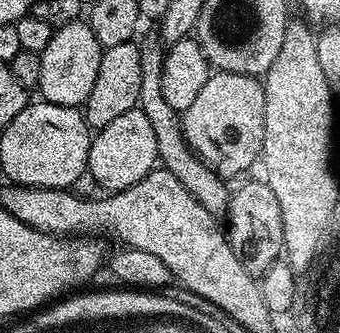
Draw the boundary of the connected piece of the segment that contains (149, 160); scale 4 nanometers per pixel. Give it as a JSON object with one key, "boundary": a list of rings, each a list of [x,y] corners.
{"boundary":[[[139,106],[126,110],[119,118],[114,118],[110,126],[102,126],[93,135],[88,155],[87,175],[98,182],[105,193],[121,192],[146,178],[157,167],[160,155],[158,141],[154,139],[154,130],[142,114]]]}

